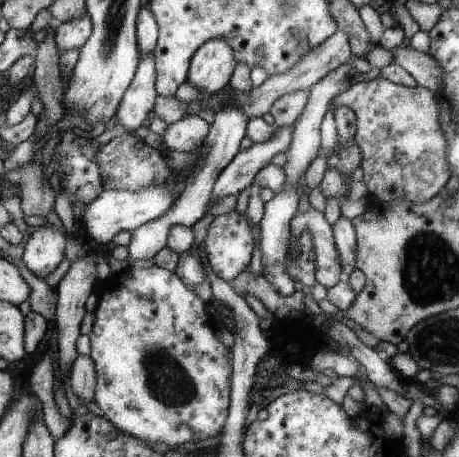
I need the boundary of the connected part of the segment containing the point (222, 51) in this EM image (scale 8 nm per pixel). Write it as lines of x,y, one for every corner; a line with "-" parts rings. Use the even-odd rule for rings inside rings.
213,38
192,57
187,82
205,93
218,93
229,84
236,65
234,49
225,39

